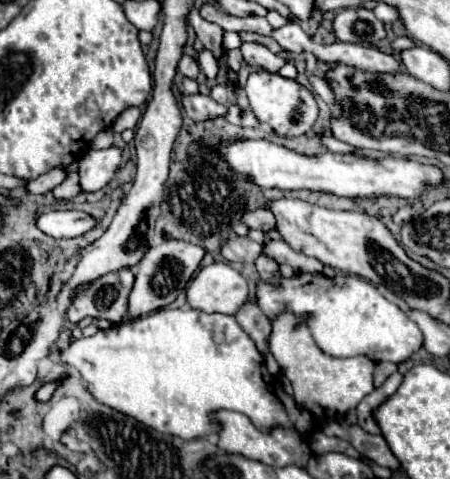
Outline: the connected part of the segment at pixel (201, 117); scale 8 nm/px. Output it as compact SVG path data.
M183 95L183 107L193 121L207 121L227 115L227 105L213 101L207 95Z

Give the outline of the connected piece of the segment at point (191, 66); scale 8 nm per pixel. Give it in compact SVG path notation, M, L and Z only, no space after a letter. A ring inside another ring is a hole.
M183 55L181 63L179 63L179 71L181 71L185 77L189 77L189 79L197 79L197 75L199 75L199 65L197 65L197 61L195 61L193 57Z

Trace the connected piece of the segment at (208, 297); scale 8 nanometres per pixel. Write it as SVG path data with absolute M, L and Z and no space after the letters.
M223 261L203 267L187 289L187 303L205 313L235 315L247 297L245 277Z

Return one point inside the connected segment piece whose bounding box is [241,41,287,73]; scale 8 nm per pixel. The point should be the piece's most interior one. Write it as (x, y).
(253, 53)

